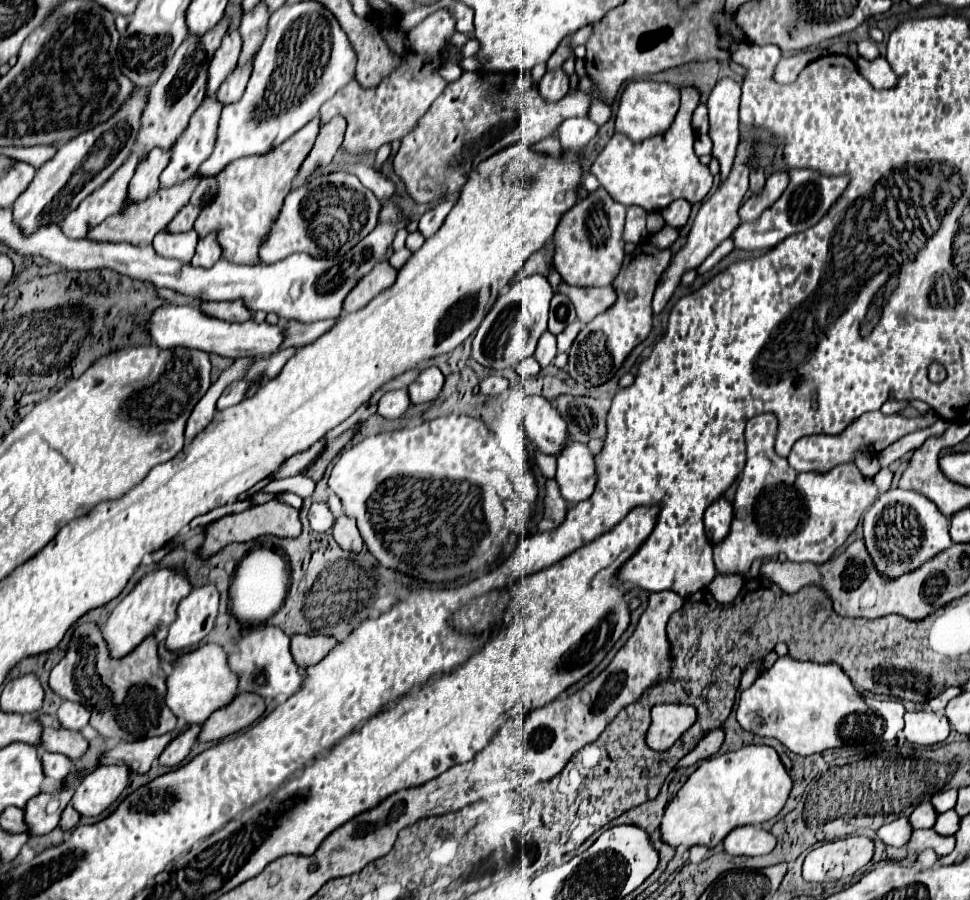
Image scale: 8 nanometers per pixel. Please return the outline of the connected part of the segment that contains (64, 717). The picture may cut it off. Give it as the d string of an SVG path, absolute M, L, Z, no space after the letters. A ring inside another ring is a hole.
M64 702L60 708L58 708L58 720L60 724L66 728L66 730L76 730L76 732L82 732L82 728L88 724L90 720L90 710L84 706L84 704L78 704L78 702Z

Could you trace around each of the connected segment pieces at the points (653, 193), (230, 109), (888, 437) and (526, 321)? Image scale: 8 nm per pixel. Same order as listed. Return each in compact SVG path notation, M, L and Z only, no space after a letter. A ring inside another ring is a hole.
M682 88L682 106L674 118L674 126L666 134L644 140L640 144L630 142L624 136L612 136L606 148L594 160L590 172L598 182L608 190L608 194L624 206L642 206L646 212L664 210L670 202L684 198L690 204L702 202L712 188L710 170L700 164L694 154L694 130L692 130L692 112L698 106L700 94L696 88Z
M300 2L294 6L282 6L270 16L266 40L256 54L252 78L246 92L238 102L226 104L220 120L216 146L212 156L194 172L198 178L218 176L226 164L246 156L266 154L268 150L286 142L302 126L318 114L318 108L330 100L342 86L354 80L356 54L348 46L348 38L336 18L316 2ZM282 44L282 52L280 52ZM310 54L310 76L308 76ZM276 68L278 68L278 92L276 92Z
M868 412L864 416L860 416L856 422L852 422L844 434L840 436L812 436L812 438L802 438L800 442L796 442L796 446L792 448L788 462L794 470L800 472L816 472L816 474L826 474L832 470L832 466L838 466L842 462L852 462L856 452L864 452L864 454L880 454L884 448L888 448L890 444L894 444L896 440L900 440L902 436L922 430L930 424L936 422L936 414L928 412L926 416L920 418L904 418L900 414L894 416L884 416L882 412Z
M534 274L520 282L514 282L510 290L496 300L496 306L480 324L478 334L472 340L472 358L486 368L504 370L532 356L540 336L546 332L550 298L552 298L552 288L544 276Z

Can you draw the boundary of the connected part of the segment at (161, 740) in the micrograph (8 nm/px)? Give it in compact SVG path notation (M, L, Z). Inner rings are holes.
M180 722L176 726L176 730L156 736L156 738L144 738L140 742L126 742L126 744L118 744L114 748L110 748L104 756L102 756L102 764L118 764L118 766L126 766L130 772L136 774L146 774L152 766L152 762L162 754L162 750L178 736L182 734L186 728L184 722Z

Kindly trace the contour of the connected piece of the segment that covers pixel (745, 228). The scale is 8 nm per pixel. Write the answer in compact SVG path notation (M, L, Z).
M790 170L790 184L784 190L784 194L770 206L766 208L760 218L754 222L742 222L732 238L736 242L736 248L744 250L762 250L762 248L772 248L784 238L792 236L794 232L804 232L820 222L824 214L830 210L830 206L840 198L840 194L846 190L850 182L850 176L826 176L816 170Z

